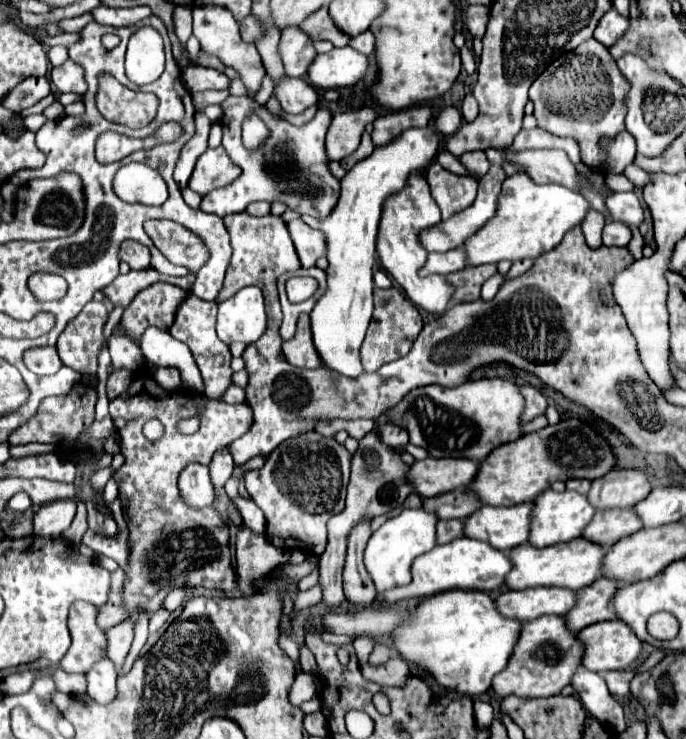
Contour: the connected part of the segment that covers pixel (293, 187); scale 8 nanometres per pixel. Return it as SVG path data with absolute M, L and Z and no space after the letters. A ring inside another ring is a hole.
M228 97L222 103L224 117L222 117L222 127L224 127L224 139L222 145L230 159L242 167L240 179L232 183L230 187L216 189L208 195L204 195L200 209L206 213L214 213L218 217L230 215L230 213L240 213L246 209L248 203L254 201L266 201L274 203L280 201L288 209L300 213L300 215L312 215L318 219L326 219L340 197L340 179L336 179L330 171L330 159L326 155L326 143L324 137L330 129L332 123L332 113L328 109L318 109L314 119L308 123L296 127L290 125L284 119L276 119L270 115L270 111L262 105L258 105L254 99L246 97ZM258 115L266 127L270 129L270 135L258 149L246 149L242 143L242 123L246 117Z

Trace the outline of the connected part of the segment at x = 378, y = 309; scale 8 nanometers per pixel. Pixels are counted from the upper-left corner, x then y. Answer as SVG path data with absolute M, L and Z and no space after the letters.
M398 287L374 289L374 315L372 315L366 339L360 347L360 359L362 359L364 371L372 373L390 361L402 359L410 351L418 333L422 331L422 325L424 323L418 309L406 299L402 289Z

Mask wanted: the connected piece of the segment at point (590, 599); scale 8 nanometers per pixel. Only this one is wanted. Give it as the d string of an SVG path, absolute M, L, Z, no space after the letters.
M602 577L598 579L598 583L586 587L586 591L578 591L578 607L566 613L566 625L572 631L582 631L592 623L616 619L612 599L618 589L620 589L618 581Z

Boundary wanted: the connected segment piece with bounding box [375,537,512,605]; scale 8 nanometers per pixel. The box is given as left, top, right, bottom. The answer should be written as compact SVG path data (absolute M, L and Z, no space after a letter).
M462 537L462 539L454 539L454 543L438 545L438 547L434 547L434 551L428 551L428 553L416 557L412 563L410 585L379 593L375 600L379 599L384 602L384 605L394 605L402 599L430 597L430 595L450 591L450 589L478 589L478 591L490 593L504 585L504 579L510 573L510 569L512 569L512 561L510 561L508 553L494 549L490 543Z

